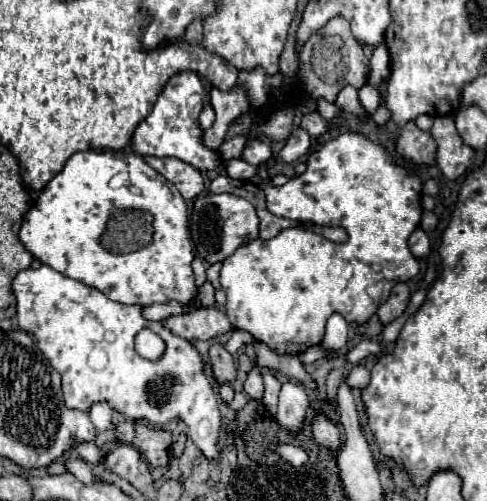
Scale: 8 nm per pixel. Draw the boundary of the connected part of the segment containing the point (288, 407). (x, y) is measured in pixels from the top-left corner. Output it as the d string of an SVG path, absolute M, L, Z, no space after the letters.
M288 380L282 384L278 414L276 420L290 434L298 434L304 426L304 416L308 408L308 394L304 384L296 384L296 380Z

